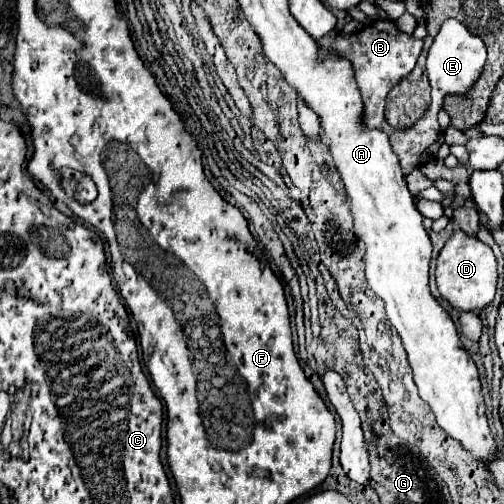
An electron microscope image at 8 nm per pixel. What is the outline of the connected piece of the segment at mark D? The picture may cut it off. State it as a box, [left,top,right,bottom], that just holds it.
[435,229,499,311]

